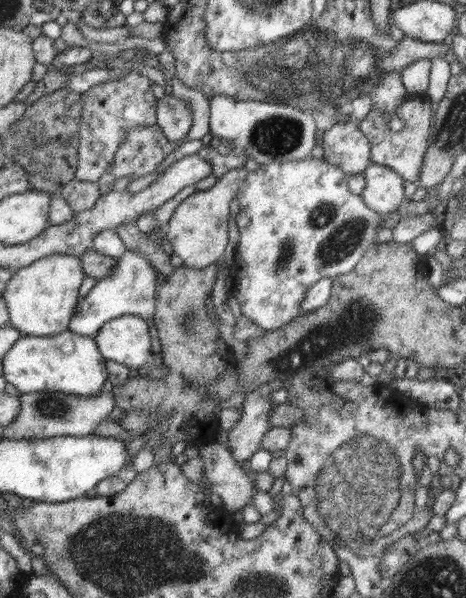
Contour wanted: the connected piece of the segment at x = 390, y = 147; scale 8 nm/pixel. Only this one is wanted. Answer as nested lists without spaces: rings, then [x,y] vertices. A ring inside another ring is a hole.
[[[426,94],[409,95],[397,107],[398,117],[404,121],[401,131],[392,131],[387,124],[387,117],[372,109],[371,112],[357,126],[360,131],[369,139],[371,153],[370,160],[374,164],[385,165],[393,169],[404,181],[418,183],[419,173],[423,164],[423,159],[429,147],[429,135],[432,125],[432,101]]]

